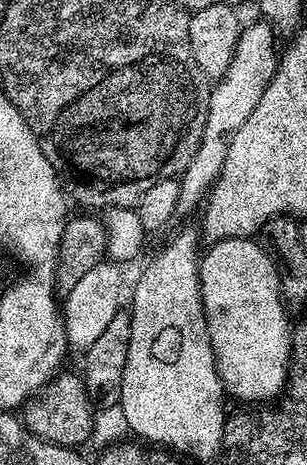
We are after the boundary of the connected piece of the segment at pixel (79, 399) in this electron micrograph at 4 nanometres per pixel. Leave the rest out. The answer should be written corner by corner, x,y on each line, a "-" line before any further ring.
63,371
46,389
35,394
21,409
21,420
34,437
48,441
54,445
83,447
92,440
95,432
96,410
93,408
91,396
87,393
87,385
78,372

